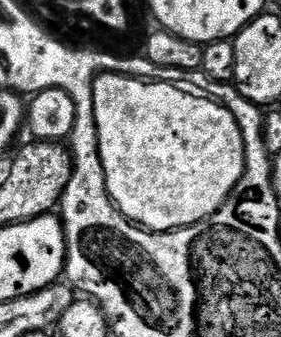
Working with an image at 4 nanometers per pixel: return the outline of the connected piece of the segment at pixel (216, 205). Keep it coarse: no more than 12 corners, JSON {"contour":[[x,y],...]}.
{"contour":[[103,70],[106,190],[139,228],[199,226],[243,177],[217,101]]}

